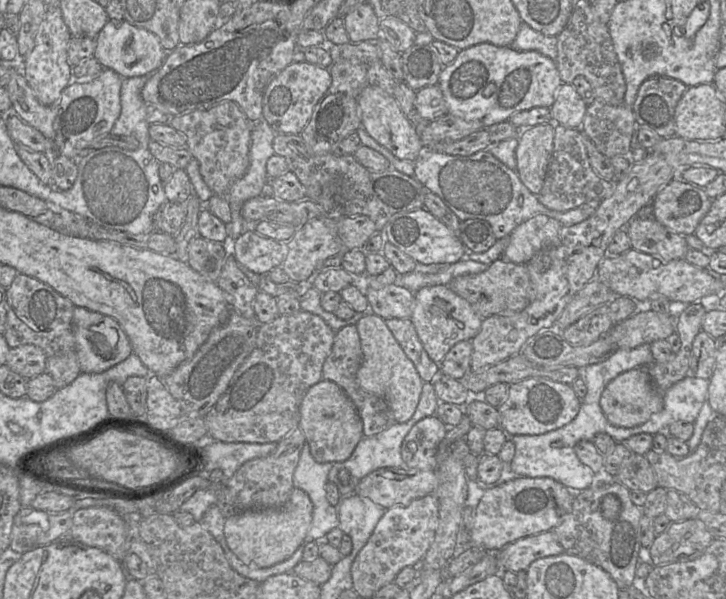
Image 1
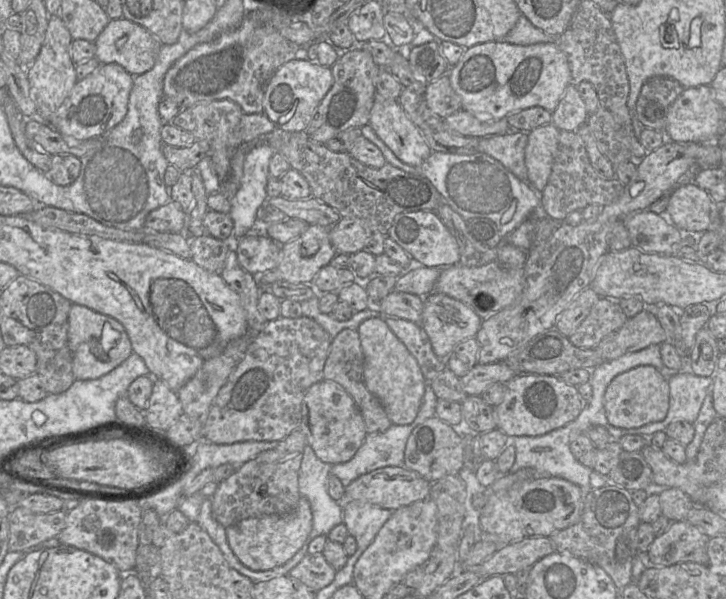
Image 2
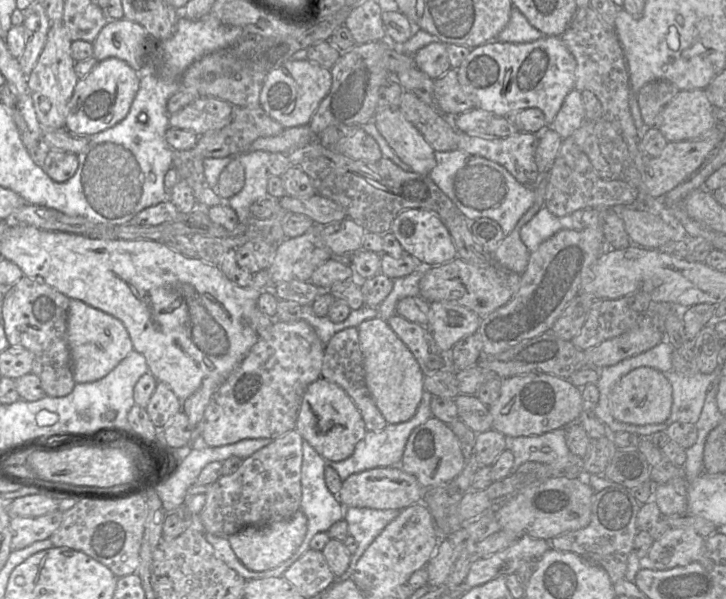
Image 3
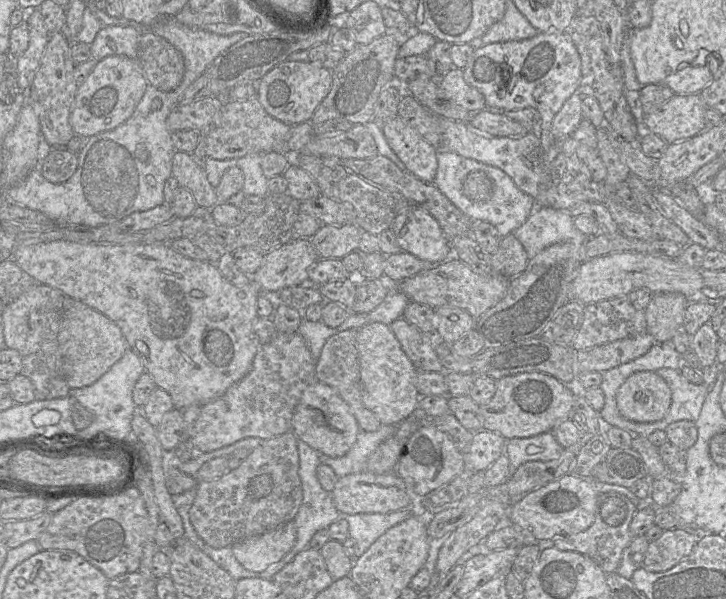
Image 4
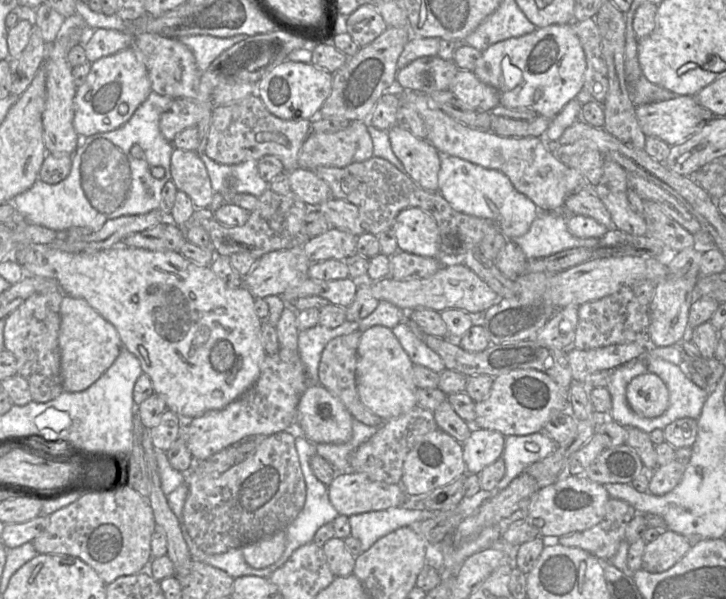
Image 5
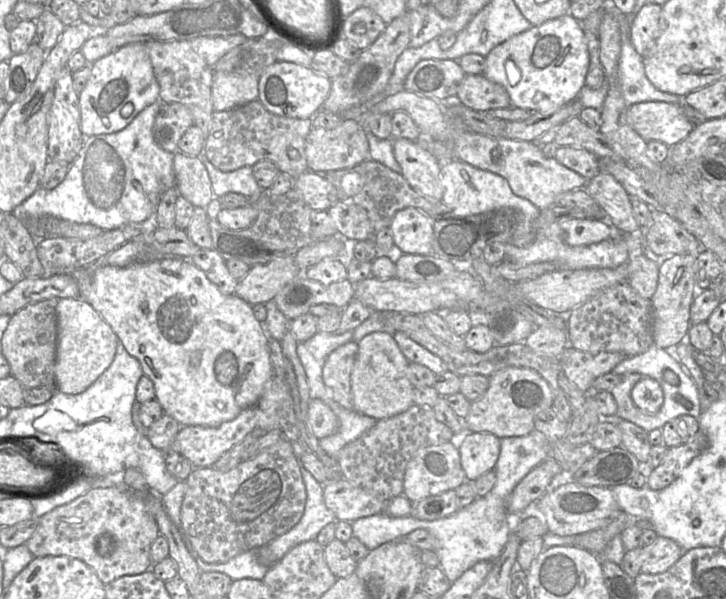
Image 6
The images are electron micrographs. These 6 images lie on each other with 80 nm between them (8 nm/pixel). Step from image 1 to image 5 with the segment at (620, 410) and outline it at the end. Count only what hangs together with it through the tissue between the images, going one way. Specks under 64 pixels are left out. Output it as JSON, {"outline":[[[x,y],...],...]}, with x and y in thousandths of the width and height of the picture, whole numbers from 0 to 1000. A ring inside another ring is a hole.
{"outline":[[[890,621],[869,634],[862,649],[868,683],[882,696],[904,698],[921,678],[921,653],[904,624]]]}

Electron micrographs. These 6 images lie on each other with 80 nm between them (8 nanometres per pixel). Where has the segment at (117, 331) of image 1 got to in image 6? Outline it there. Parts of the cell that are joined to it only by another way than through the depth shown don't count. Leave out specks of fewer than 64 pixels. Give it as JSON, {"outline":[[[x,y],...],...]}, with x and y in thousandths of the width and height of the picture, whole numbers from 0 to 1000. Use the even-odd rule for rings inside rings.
{"outline":[[[113,497],[81,499],[77,509],[79,578],[76,631],[80,654],[116,654],[152,611],[164,566],[150,541]]]}

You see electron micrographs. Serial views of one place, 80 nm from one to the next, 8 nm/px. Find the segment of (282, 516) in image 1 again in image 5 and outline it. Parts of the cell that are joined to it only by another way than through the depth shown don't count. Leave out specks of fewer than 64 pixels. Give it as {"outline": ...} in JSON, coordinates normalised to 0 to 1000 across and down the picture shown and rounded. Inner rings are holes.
{"outline":[[[386,885],[375,893],[332,913],[339,940],[351,950],[366,948],[379,940],[394,912],[394,888]]]}

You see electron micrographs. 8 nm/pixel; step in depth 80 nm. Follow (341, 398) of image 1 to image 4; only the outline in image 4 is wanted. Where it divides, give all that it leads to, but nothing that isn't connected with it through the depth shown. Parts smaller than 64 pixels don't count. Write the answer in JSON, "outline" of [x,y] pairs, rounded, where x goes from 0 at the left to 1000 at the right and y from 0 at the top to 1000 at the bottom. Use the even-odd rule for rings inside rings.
{"outline":[[[435,636],[417,654],[404,696],[404,723],[439,758],[453,763],[475,760],[490,736],[494,708],[481,676],[453,643]]]}

